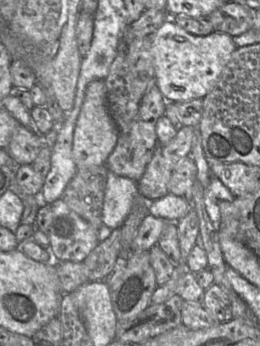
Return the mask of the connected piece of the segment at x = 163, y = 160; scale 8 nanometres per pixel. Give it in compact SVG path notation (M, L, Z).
M182 126L167 144L159 144L146 169L137 181L139 194L147 200L156 200L168 192L168 182L176 165L189 156L196 128Z

